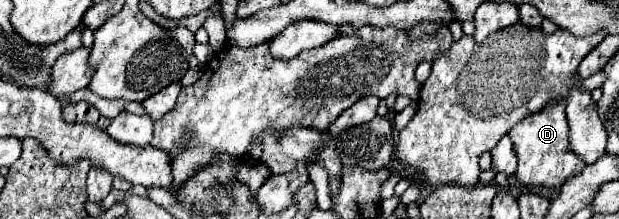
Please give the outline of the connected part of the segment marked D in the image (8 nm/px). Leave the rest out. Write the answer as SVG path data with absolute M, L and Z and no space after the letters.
M550 101L544 109L540 109L540 113L528 115L522 121L518 121L512 127L512 131L508 133L512 139L512 145L514 145L516 157L518 157L516 177L526 187L558 191L572 173L578 173L586 165L570 149L568 123L566 123L564 107L566 107L564 101Z

